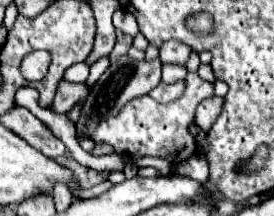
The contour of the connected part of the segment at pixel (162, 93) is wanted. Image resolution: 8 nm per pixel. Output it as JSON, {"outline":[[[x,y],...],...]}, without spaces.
{"outline":[[[180,80],[176,84],[158,84],[150,96],[156,100],[156,102],[162,102],[162,104],[168,104],[168,102],[174,102],[178,100],[182,94],[184,94],[184,88],[186,88],[186,82]]]}

